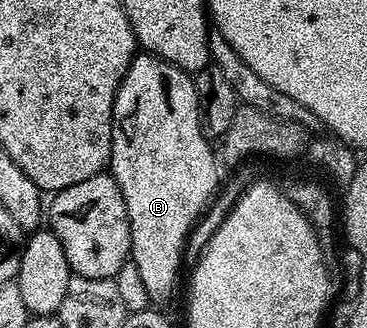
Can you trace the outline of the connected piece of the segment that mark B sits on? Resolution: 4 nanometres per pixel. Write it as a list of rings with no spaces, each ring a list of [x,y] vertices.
[[[134,56],[115,94],[113,141],[107,168],[127,206],[131,262],[139,266],[139,275],[147,285],[150,301],[165,300],[172,294],[181,272],[181,258],[186,255],[189,234],[218,191],[219,172],[215,168],[213,150],[214,145],[210,137],[203,134],[199,122],[199,98],[195,94],[193,76],[157,56]]]

